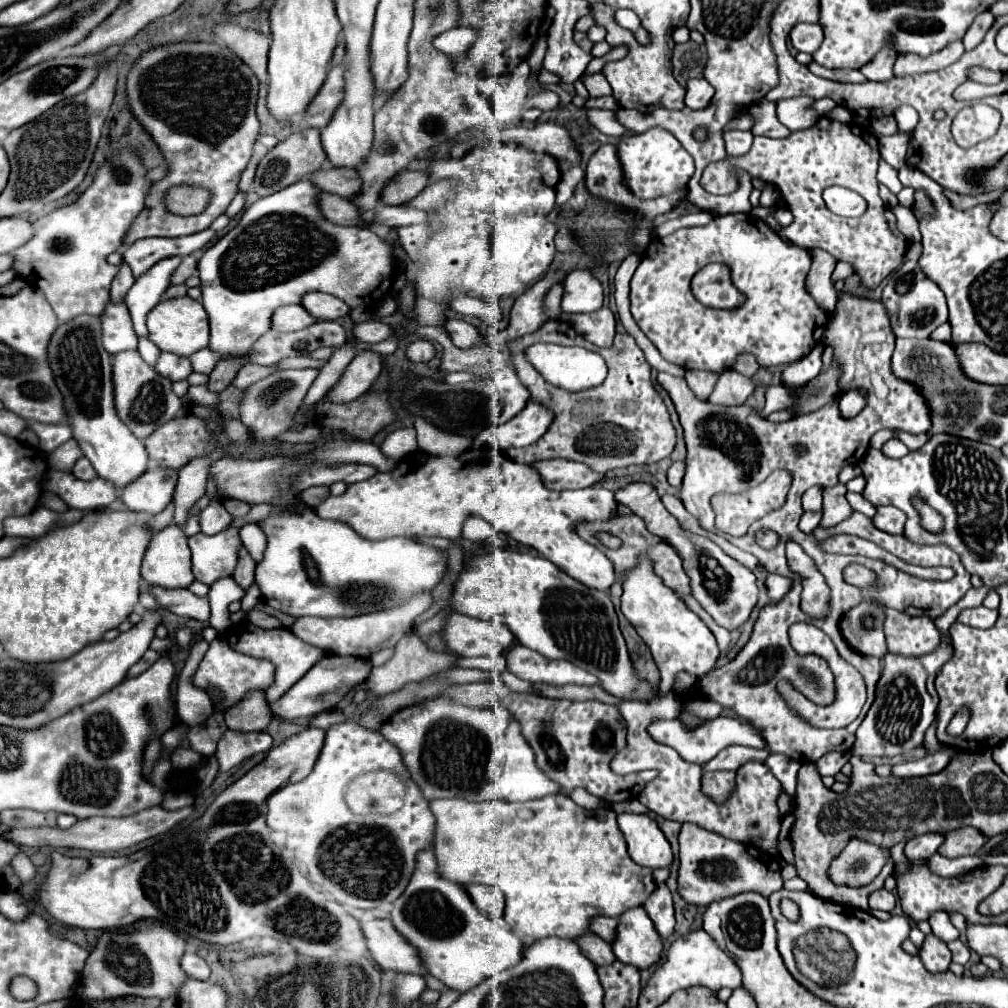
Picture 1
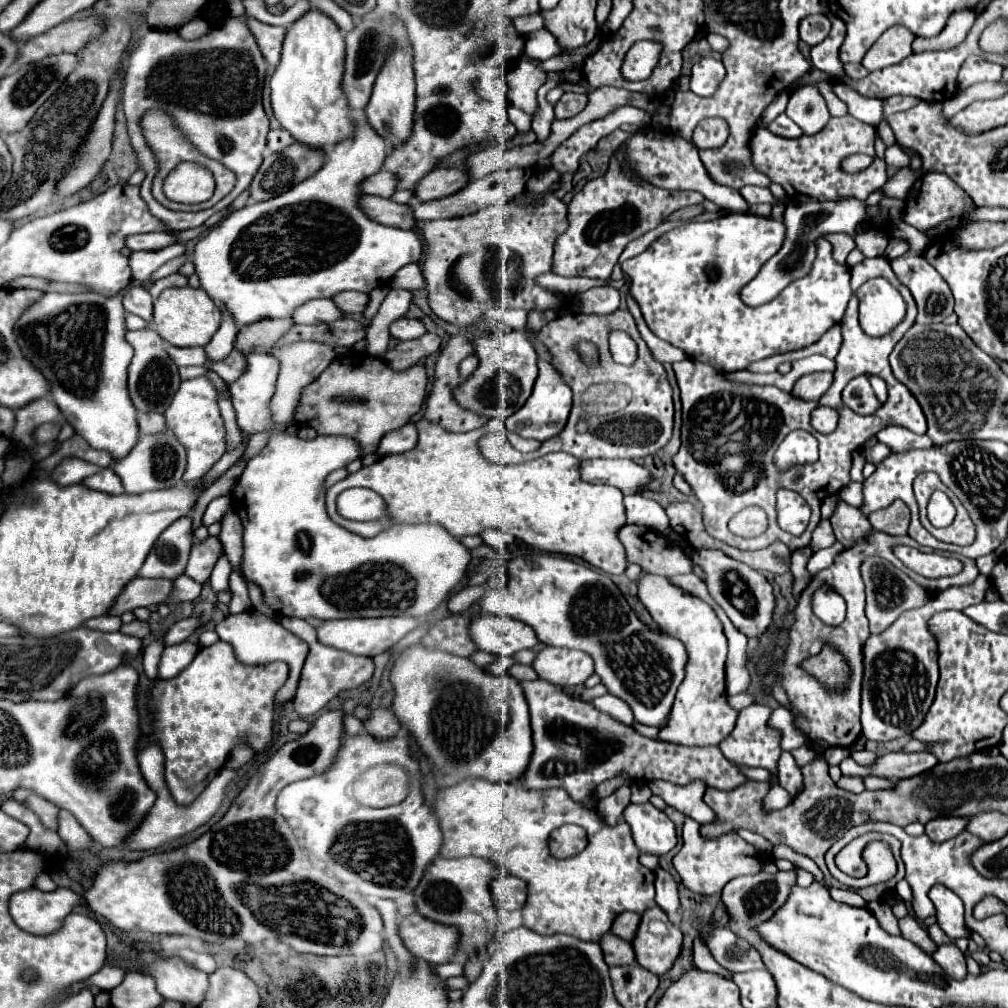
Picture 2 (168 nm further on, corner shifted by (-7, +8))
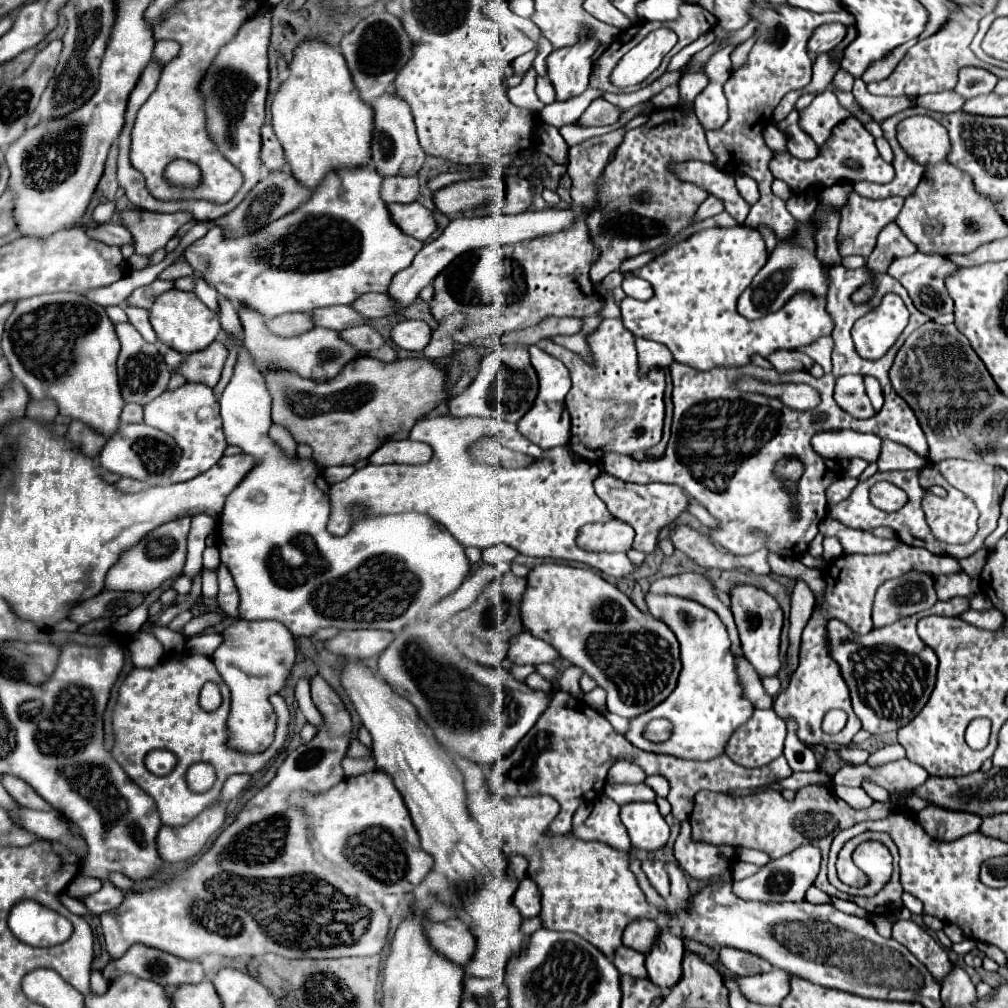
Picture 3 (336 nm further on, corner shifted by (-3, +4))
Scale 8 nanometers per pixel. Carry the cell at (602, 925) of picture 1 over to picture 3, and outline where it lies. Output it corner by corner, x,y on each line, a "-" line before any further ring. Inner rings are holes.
640,919
640,921
626,927
624,945
630,949
636,949
640,953
648,953
656,943
658,931
660,931
660,925
656,921

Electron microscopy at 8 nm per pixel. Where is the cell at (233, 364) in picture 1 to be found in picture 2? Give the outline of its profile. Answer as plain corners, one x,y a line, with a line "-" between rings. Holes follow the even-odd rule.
262,319
260,323
252,323
248,327
240,327
234,347
242,355
250,355
254,351
270,351
270,347
292,327
292,319

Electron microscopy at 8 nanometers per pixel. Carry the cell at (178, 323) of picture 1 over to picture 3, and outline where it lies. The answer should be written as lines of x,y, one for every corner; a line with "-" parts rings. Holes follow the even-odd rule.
170,289
166,291
164,295
160,295
152,309
150,309
150,323
158,335
158,339
162,343
166,343
168,347
188,355
188,353
193,353
208,347
218,331
216,331
216,323
218,321
218,313
208,309
198,297
196,293
186,293
186,291
178,291
178,289

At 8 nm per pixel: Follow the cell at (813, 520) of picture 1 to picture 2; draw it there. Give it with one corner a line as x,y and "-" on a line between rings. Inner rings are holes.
820,519
818,527
814,529
812,533
812,551
818,551
818,549
824,549
824,547
830,547
834,543
834,533
832,533
832,527
830,527
830,521
828,519

